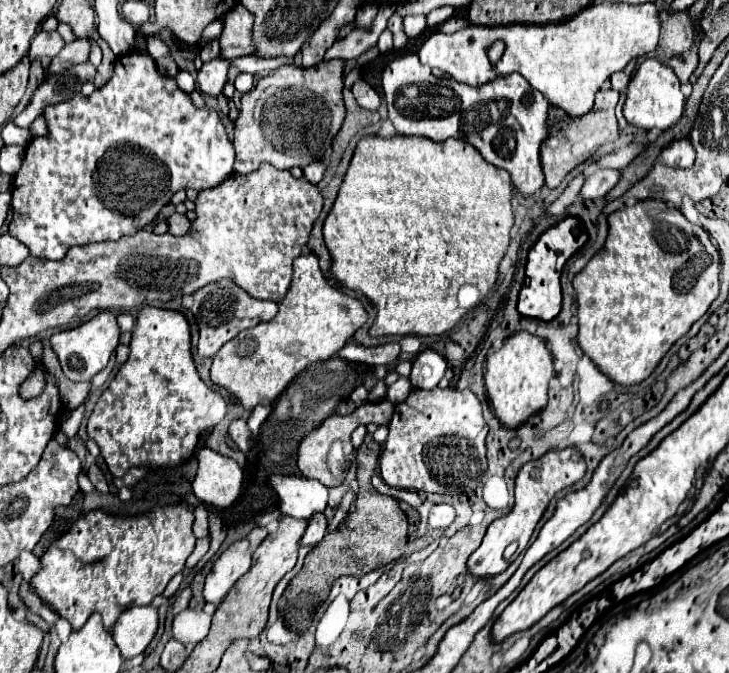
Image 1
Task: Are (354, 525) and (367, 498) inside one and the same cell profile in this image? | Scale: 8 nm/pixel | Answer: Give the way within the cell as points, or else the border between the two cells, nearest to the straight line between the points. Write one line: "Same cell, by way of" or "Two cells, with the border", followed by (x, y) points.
Same cell, by way of (362, 512)

